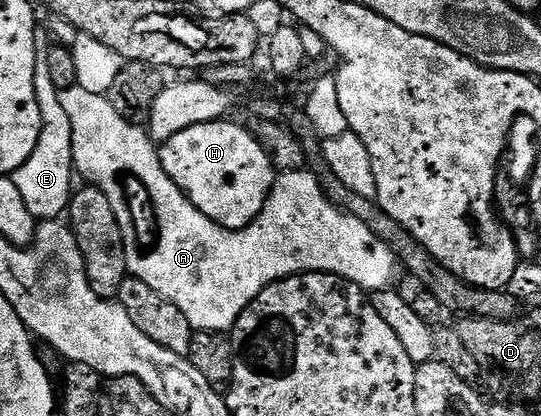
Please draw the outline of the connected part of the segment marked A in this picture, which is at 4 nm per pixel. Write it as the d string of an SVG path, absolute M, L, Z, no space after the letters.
M74 86L60 89L60 96L62 106L71 122L73 166L76 175L78 177L79 175L86 176L89 179L86 181L92 187L98 188L107 198L107 202L111 202L111 210L115 210L115 222L119 222L119 230L123 234L123 246L127 254L129 276L139 282L147 282L147 286L151 286L151 290L155 290L155 294L159 294L163 298L167 298L167 302L179 306L179 310L183 310L187 322L191 322L191 326L196 331L228 333L232 329L233 323L239 318L239 314L243 314L245 307L267 286L271 286L277 280L286 280L288 276L299 276L303 272L326 272L332 276L338 276L344 280L351 281L355 286L359 286L369 294L386 291L398 279L399 263L395 253L379 237L376 237L359 218L335 207L325 196L321 182L316 179L311 171L302 170L300 172L280 173L273 181L273 189L263 206L263 210L255 217L252 224L245 228L224 228L215 222L211 222L211 218L207 218L207 214L200 212L179 190L179 186L175 186L175 182L167 174L167 170L163 170L163 162L161 161L158 145L149 137L148 131L140 123L123 119L119 114L119 110L115 110L115 106L111 106L108 95L91 94L91 90L83 90Z

